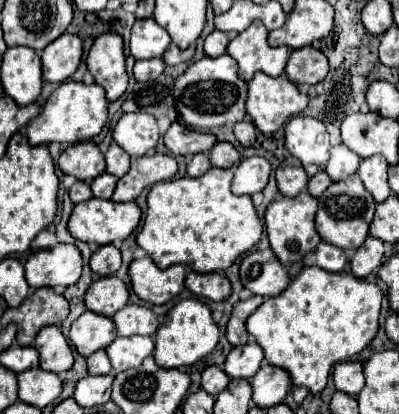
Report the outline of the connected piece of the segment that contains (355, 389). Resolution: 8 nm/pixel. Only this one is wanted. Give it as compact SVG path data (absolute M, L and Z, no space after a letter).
M340 362L334 366L334 384L336 390L356 396L364 386L364 374L360 362Z

